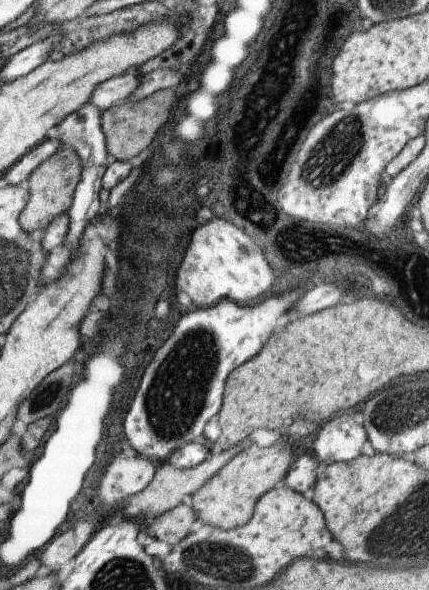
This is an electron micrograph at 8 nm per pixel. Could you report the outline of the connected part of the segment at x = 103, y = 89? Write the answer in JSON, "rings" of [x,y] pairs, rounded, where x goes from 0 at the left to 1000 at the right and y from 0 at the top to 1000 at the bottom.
{"rings":[[[305,119],[233,139],[217,151],[205,173],[228,183],[287,175],[317,151],[326,134],[324,122]]]}

